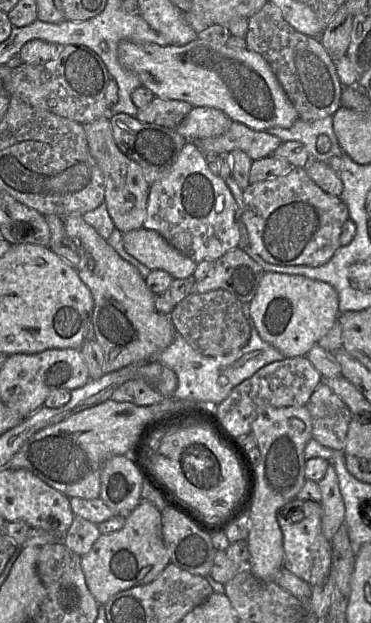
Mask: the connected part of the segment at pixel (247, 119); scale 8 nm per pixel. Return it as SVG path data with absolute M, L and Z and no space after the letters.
M198 37L183 46L125 40L119 43L117 52L119 62L135 73L142 86L151 90L155 97L182 100L193 107L216 108L232 121L257 131L270 127L289 128L299 119L269 63L253 50L230 48Z

